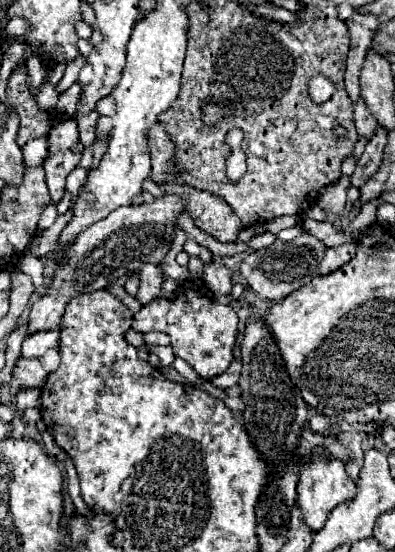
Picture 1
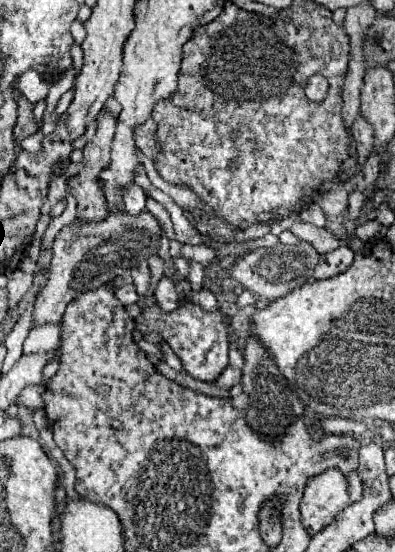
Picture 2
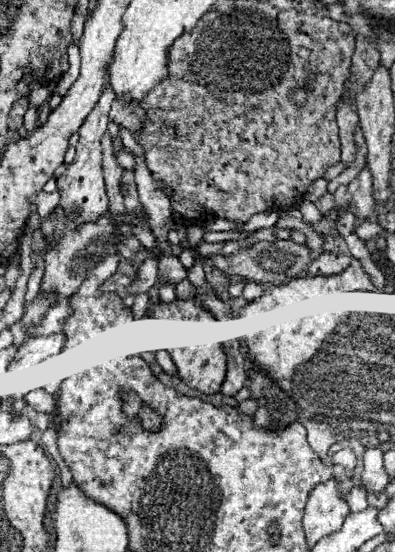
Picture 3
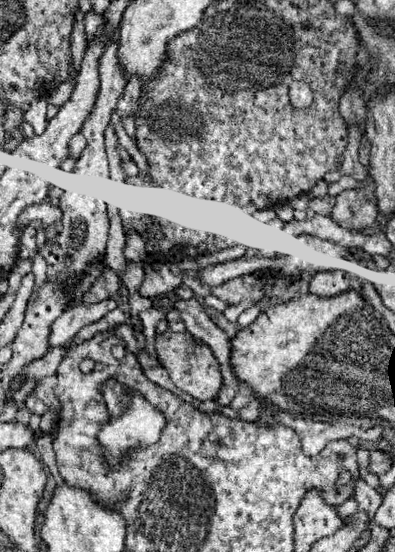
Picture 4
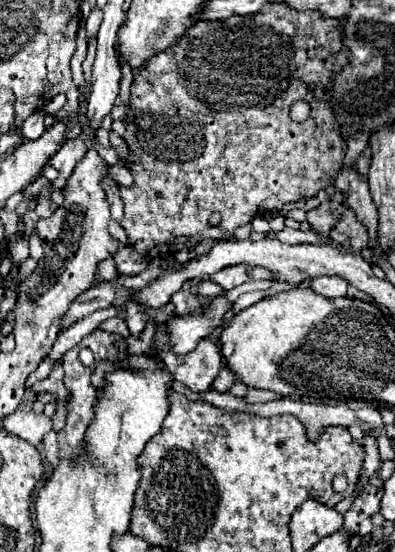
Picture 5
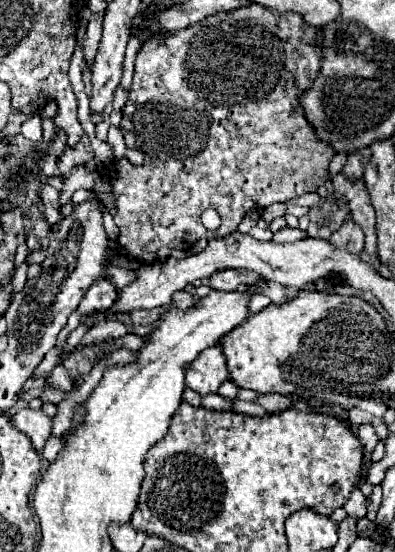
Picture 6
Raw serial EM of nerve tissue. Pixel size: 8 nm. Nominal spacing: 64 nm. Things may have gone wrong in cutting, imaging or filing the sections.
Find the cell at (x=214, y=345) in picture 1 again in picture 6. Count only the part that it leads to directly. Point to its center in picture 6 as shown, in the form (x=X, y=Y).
(x=209, y=370)

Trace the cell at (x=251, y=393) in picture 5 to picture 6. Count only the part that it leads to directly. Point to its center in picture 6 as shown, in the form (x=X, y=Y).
(x=274, y=403)

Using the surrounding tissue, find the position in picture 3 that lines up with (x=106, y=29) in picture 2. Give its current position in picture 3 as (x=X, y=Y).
(x=104, y=25)

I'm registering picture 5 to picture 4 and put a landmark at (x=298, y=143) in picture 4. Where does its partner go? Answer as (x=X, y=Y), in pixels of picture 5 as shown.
(x=299, y=155)

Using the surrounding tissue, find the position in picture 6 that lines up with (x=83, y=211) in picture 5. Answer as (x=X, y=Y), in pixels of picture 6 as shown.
(x=86, y=214)

